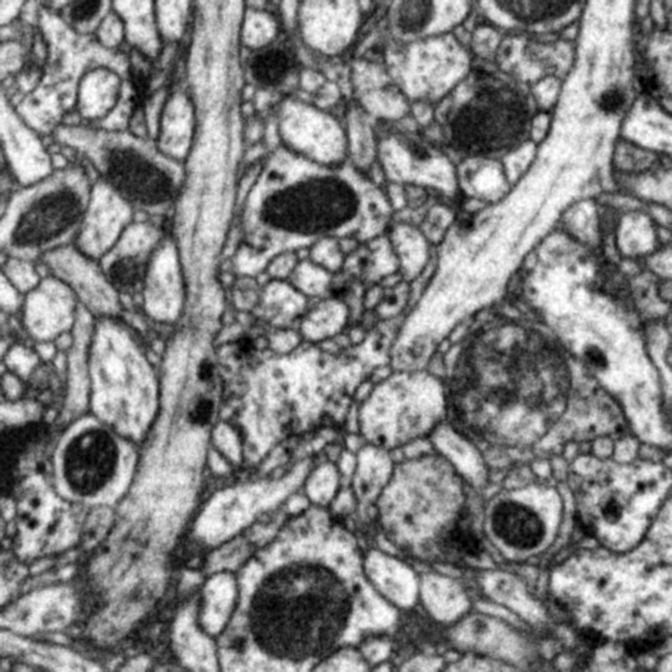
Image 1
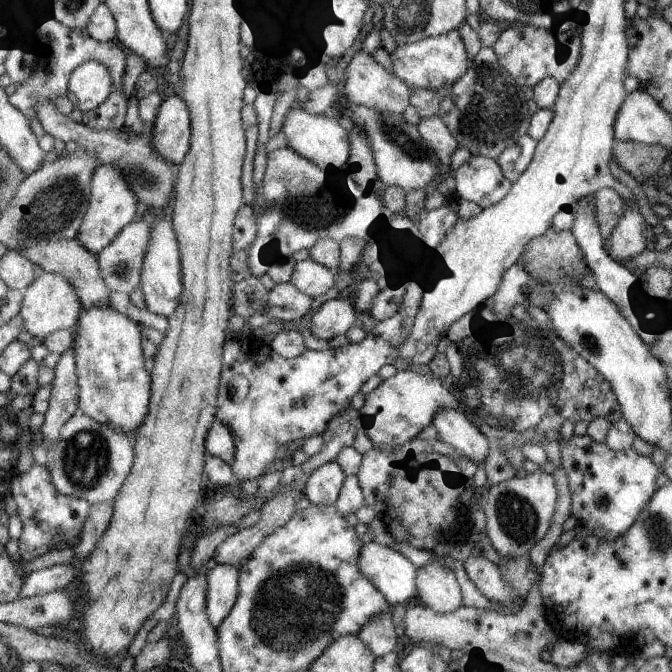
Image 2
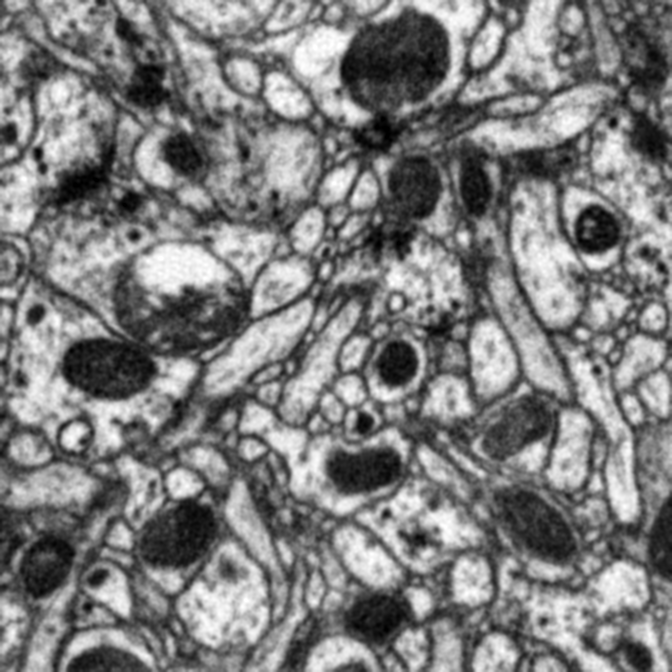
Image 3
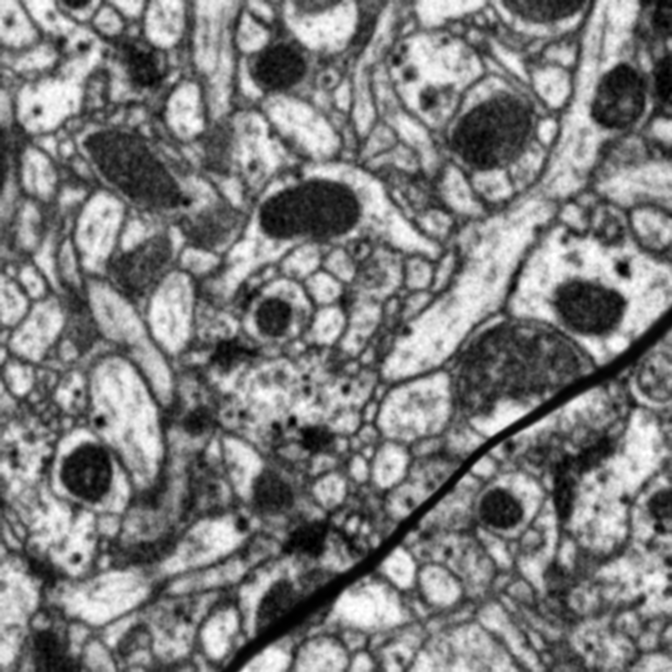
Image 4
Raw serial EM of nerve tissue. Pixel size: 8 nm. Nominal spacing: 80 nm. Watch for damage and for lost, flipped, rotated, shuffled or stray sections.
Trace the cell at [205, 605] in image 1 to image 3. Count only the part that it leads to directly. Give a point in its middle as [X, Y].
[484, 46]

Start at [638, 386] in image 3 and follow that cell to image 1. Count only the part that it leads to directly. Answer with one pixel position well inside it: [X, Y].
[10, 298]

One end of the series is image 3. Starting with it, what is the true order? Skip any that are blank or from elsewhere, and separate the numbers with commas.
3, 4, 1, 2

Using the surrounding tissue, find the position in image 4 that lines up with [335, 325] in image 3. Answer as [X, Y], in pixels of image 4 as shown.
[349, 356]

